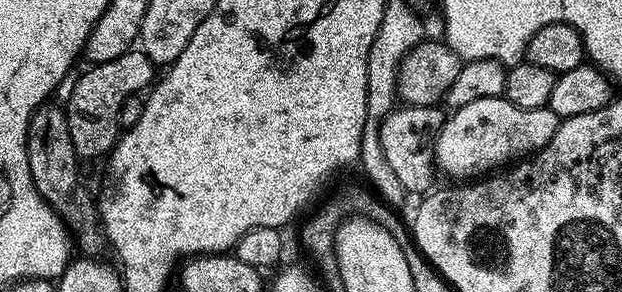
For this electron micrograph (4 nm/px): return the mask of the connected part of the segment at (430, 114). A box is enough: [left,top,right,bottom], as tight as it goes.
[379,105,446,195]

